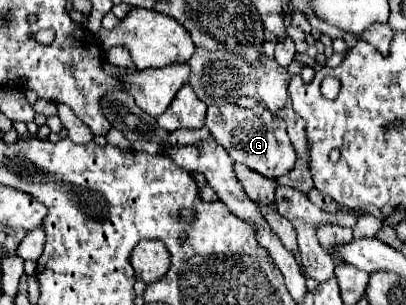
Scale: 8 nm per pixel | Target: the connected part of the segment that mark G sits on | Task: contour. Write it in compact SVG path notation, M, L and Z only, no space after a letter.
M212 105L206 113L206 127L210 129L212 137L228 151L234 163L242 163L268 179L276 179L286 175L298 159L288 139L286 123L276 117L278 115L270 113L262 105L252 109L242 109L238 105Z

